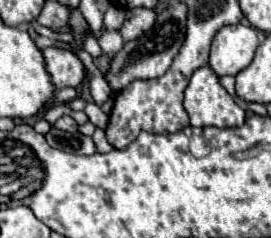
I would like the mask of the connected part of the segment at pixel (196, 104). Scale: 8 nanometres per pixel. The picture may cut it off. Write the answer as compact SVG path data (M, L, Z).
M211 66L193 72L185 88L183 104L191 118L191 126L231 128L245 120L245 110L227 94Z

